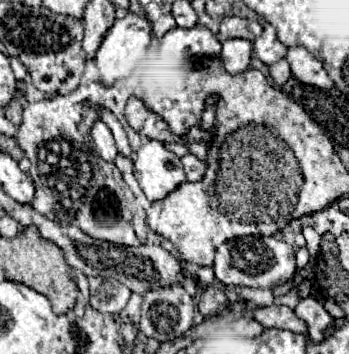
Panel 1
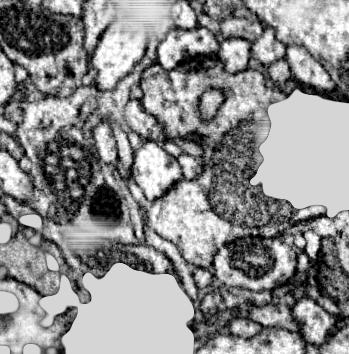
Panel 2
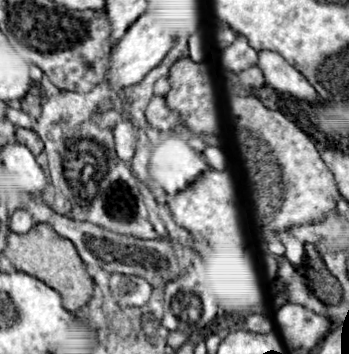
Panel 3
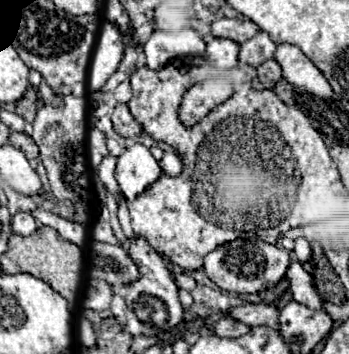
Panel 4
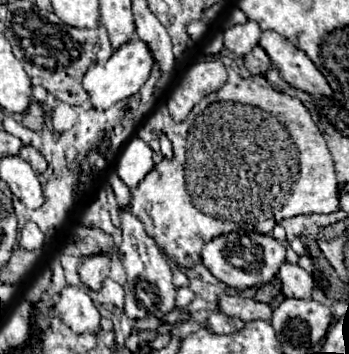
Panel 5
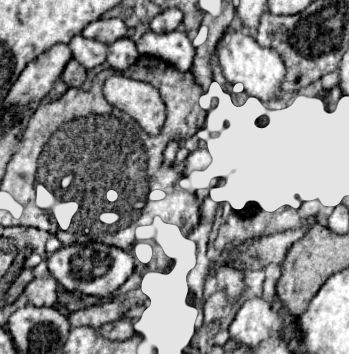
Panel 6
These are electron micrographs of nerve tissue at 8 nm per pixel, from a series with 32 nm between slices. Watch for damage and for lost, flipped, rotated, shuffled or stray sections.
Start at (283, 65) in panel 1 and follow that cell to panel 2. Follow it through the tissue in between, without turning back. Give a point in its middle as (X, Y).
(280, 72)

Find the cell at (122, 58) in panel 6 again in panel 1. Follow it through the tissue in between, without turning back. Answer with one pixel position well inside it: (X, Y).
(237, 54)

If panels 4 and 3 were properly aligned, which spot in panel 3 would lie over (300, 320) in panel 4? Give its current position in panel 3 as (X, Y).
(298, 323)

